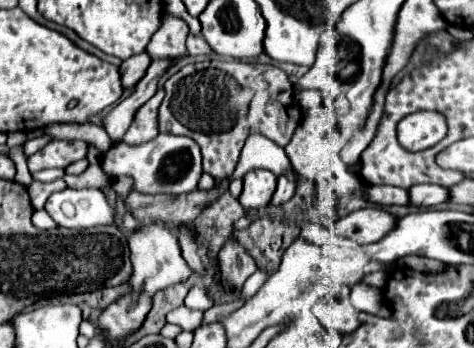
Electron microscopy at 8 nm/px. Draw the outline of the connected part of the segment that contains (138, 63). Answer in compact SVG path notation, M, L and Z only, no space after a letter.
M144 52L138 54L138 56L132 56L128 60L124 60L120 64L122 86L124 88L134 88L142 80L142 76L144 76L144 72L146 72L148 66L150 66L150 58L146 58Z

